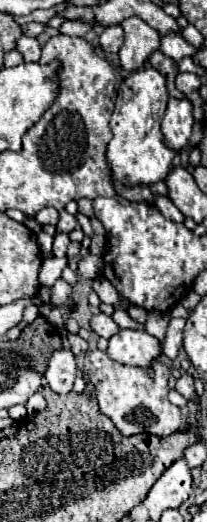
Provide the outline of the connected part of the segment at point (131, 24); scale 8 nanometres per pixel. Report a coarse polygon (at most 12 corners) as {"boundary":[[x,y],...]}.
{"boundary":[[140,17],[122,21],[120,65],[140,69],[160,35]]}

